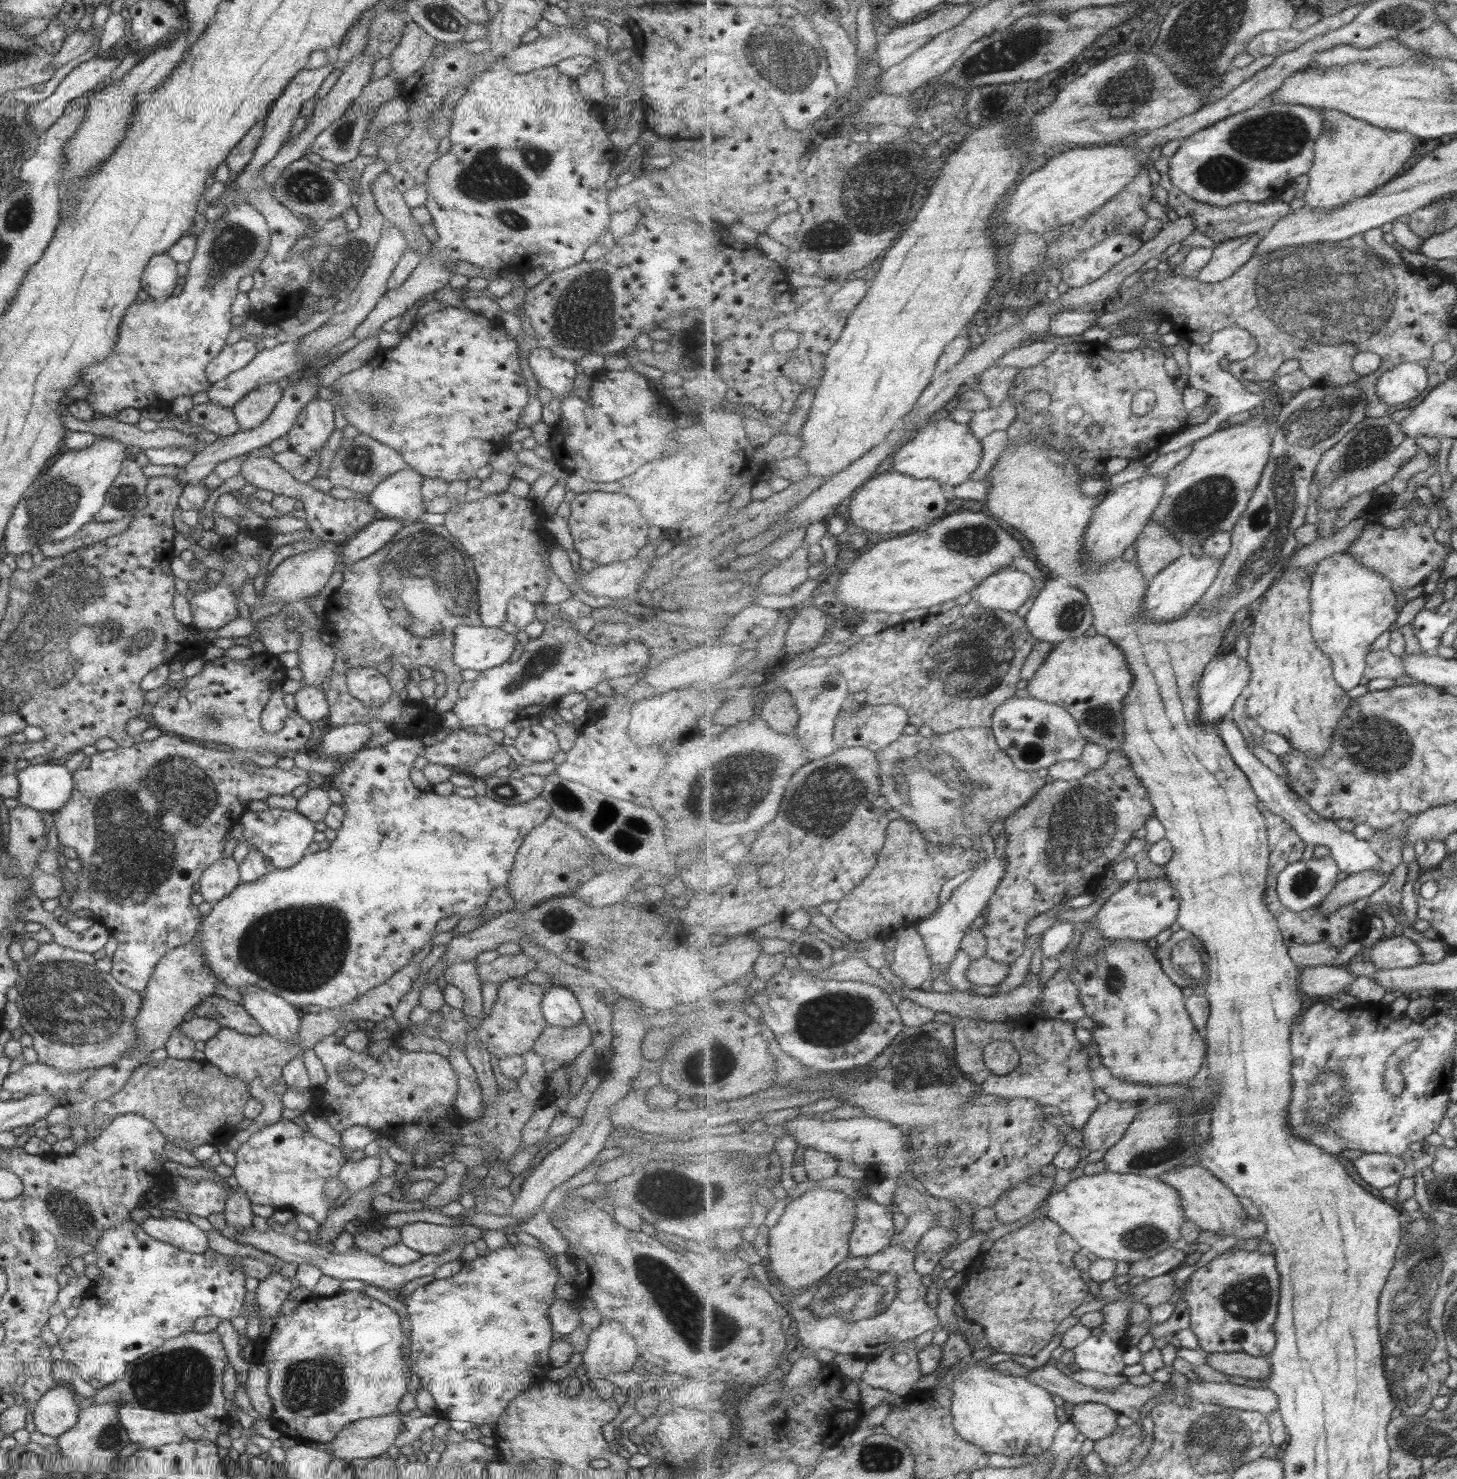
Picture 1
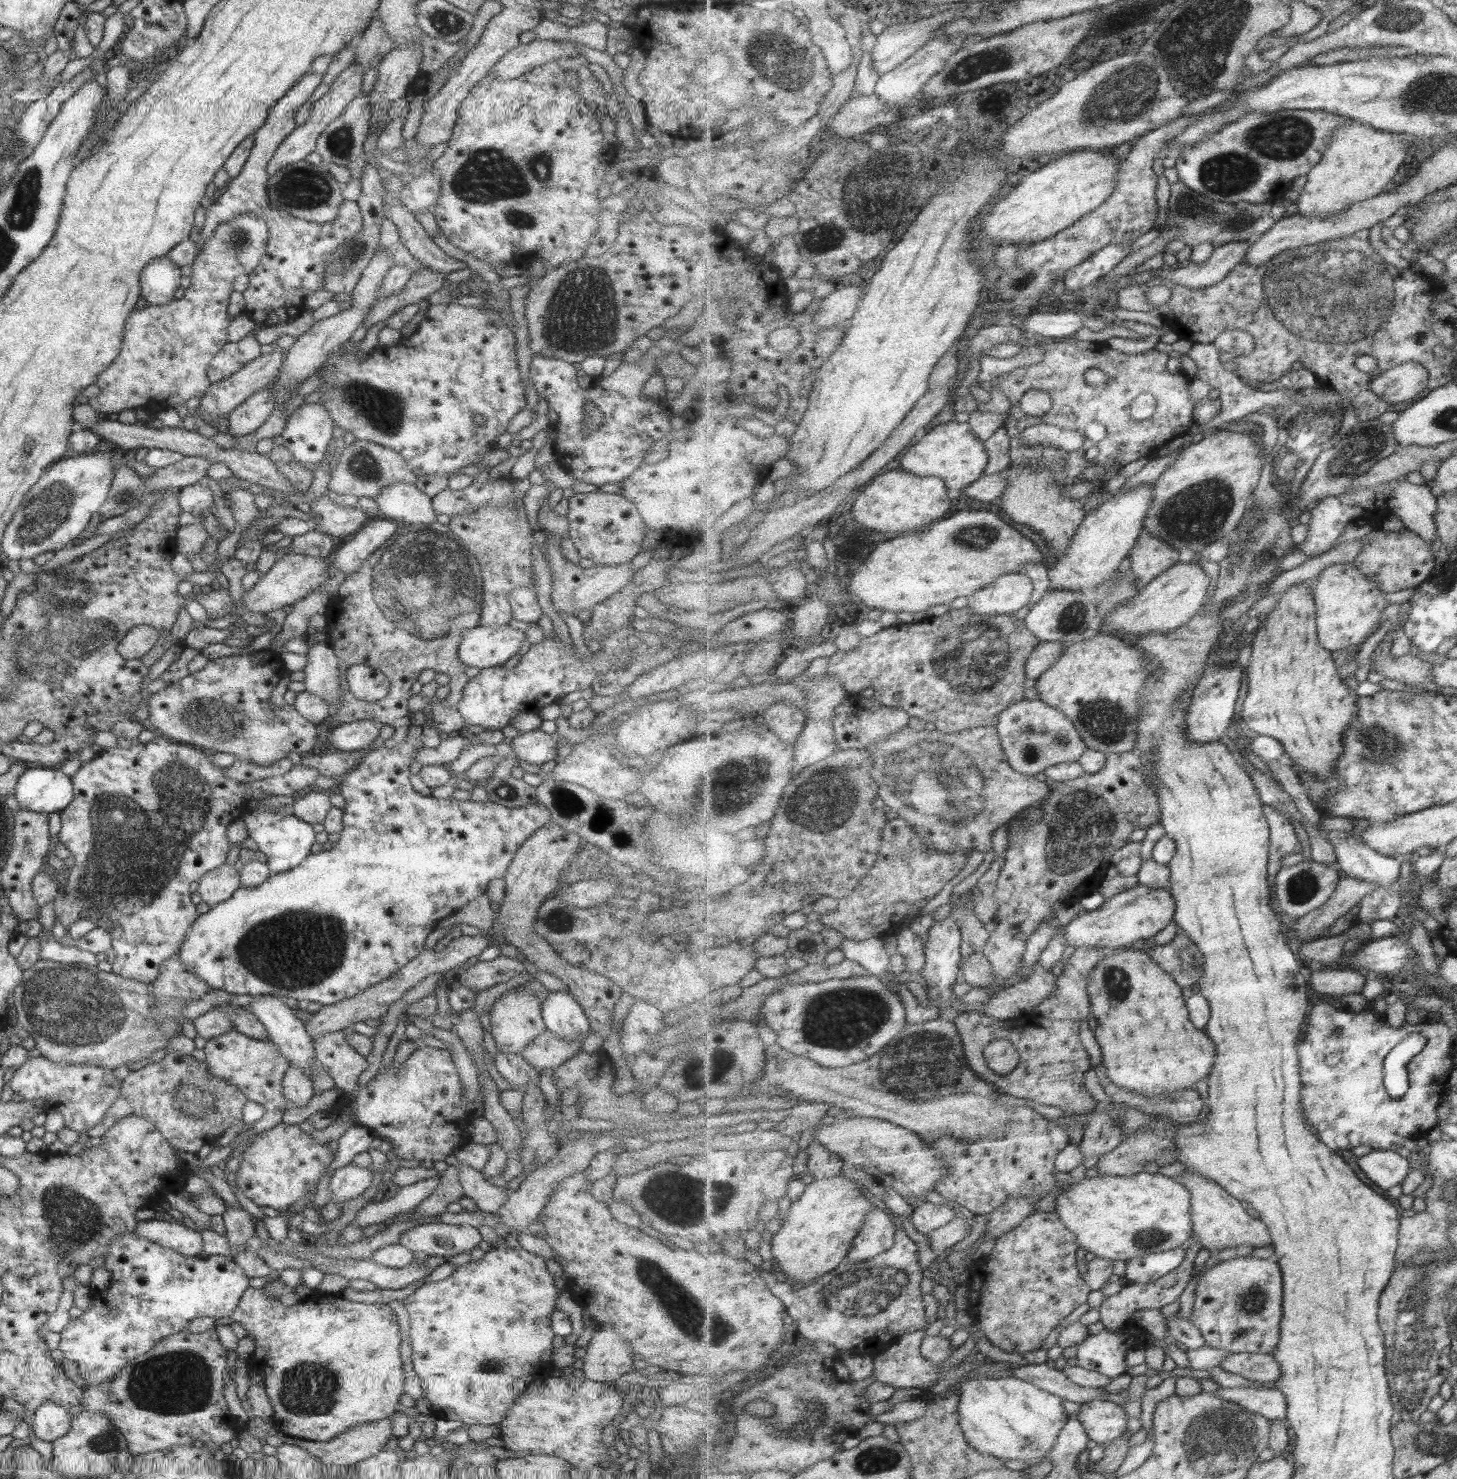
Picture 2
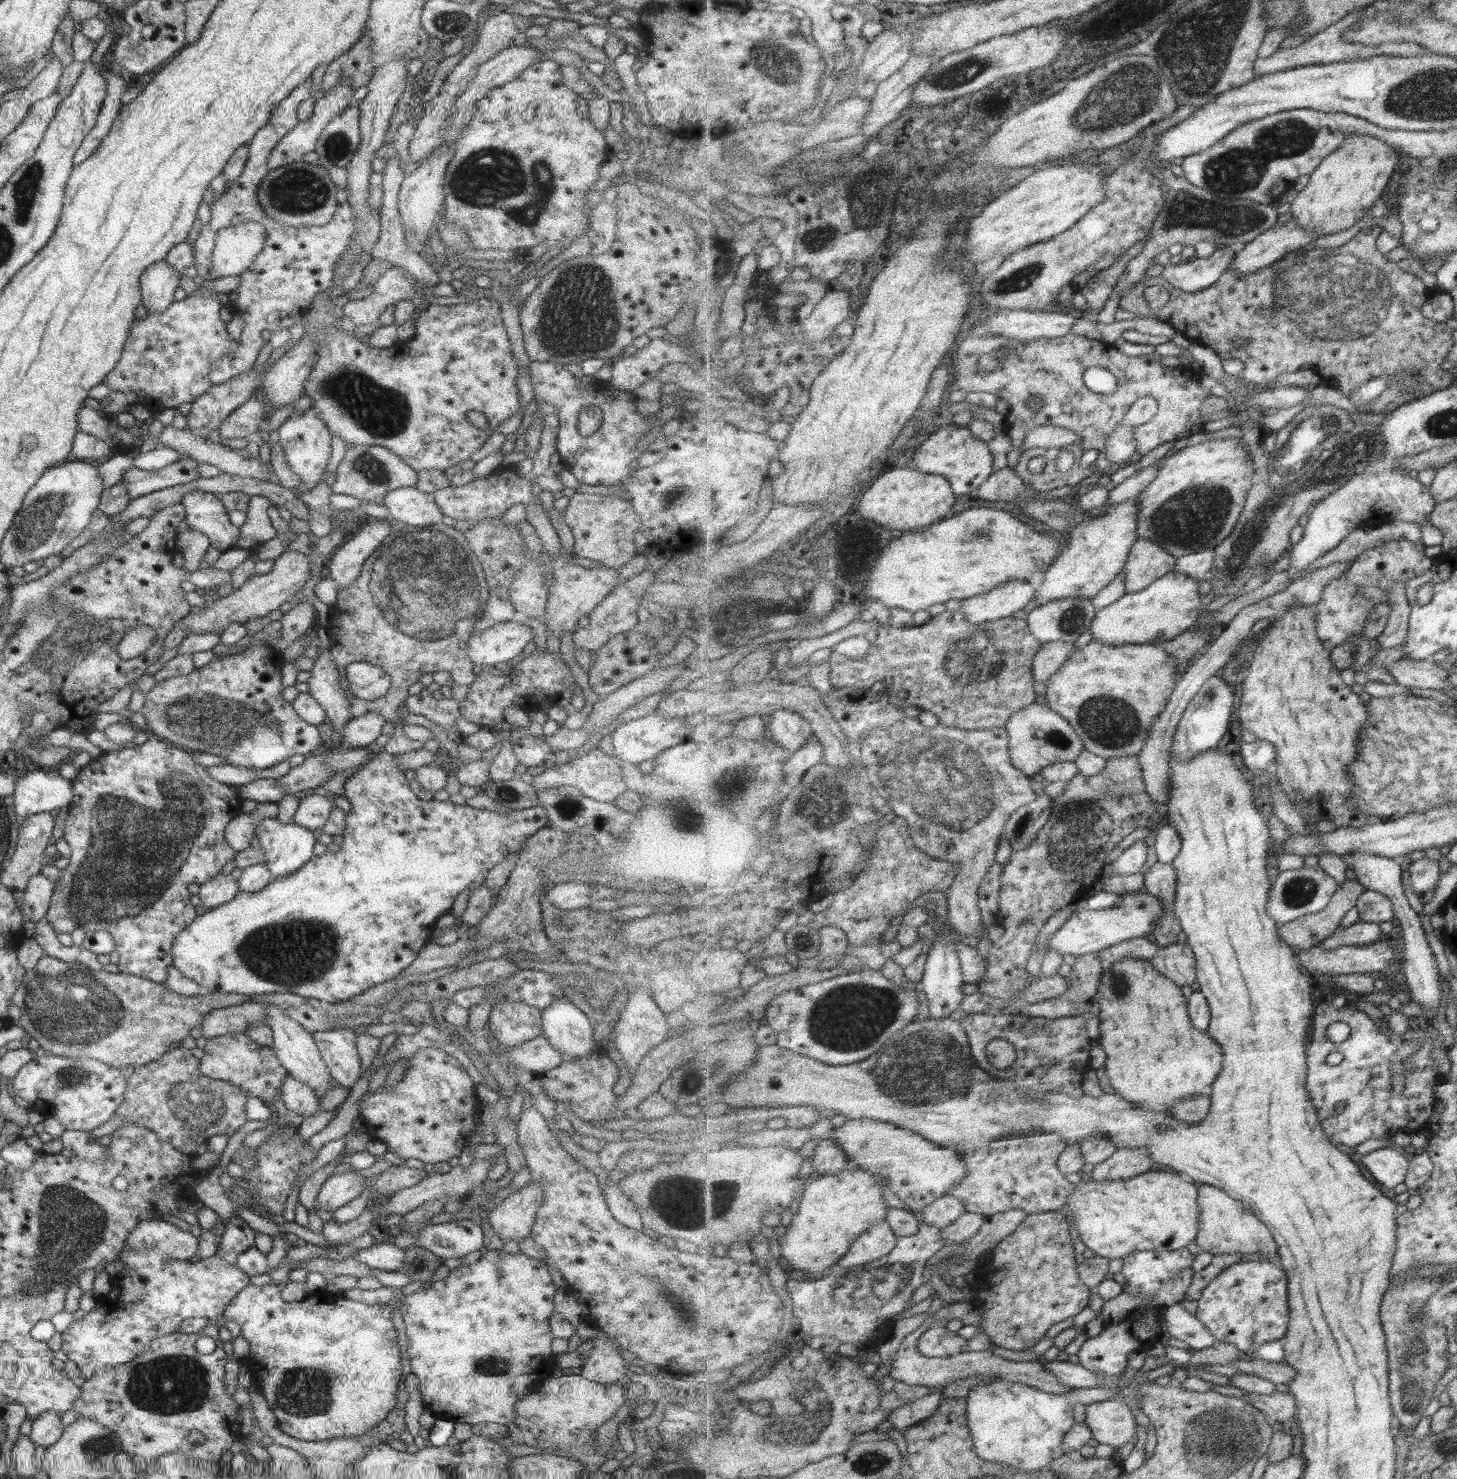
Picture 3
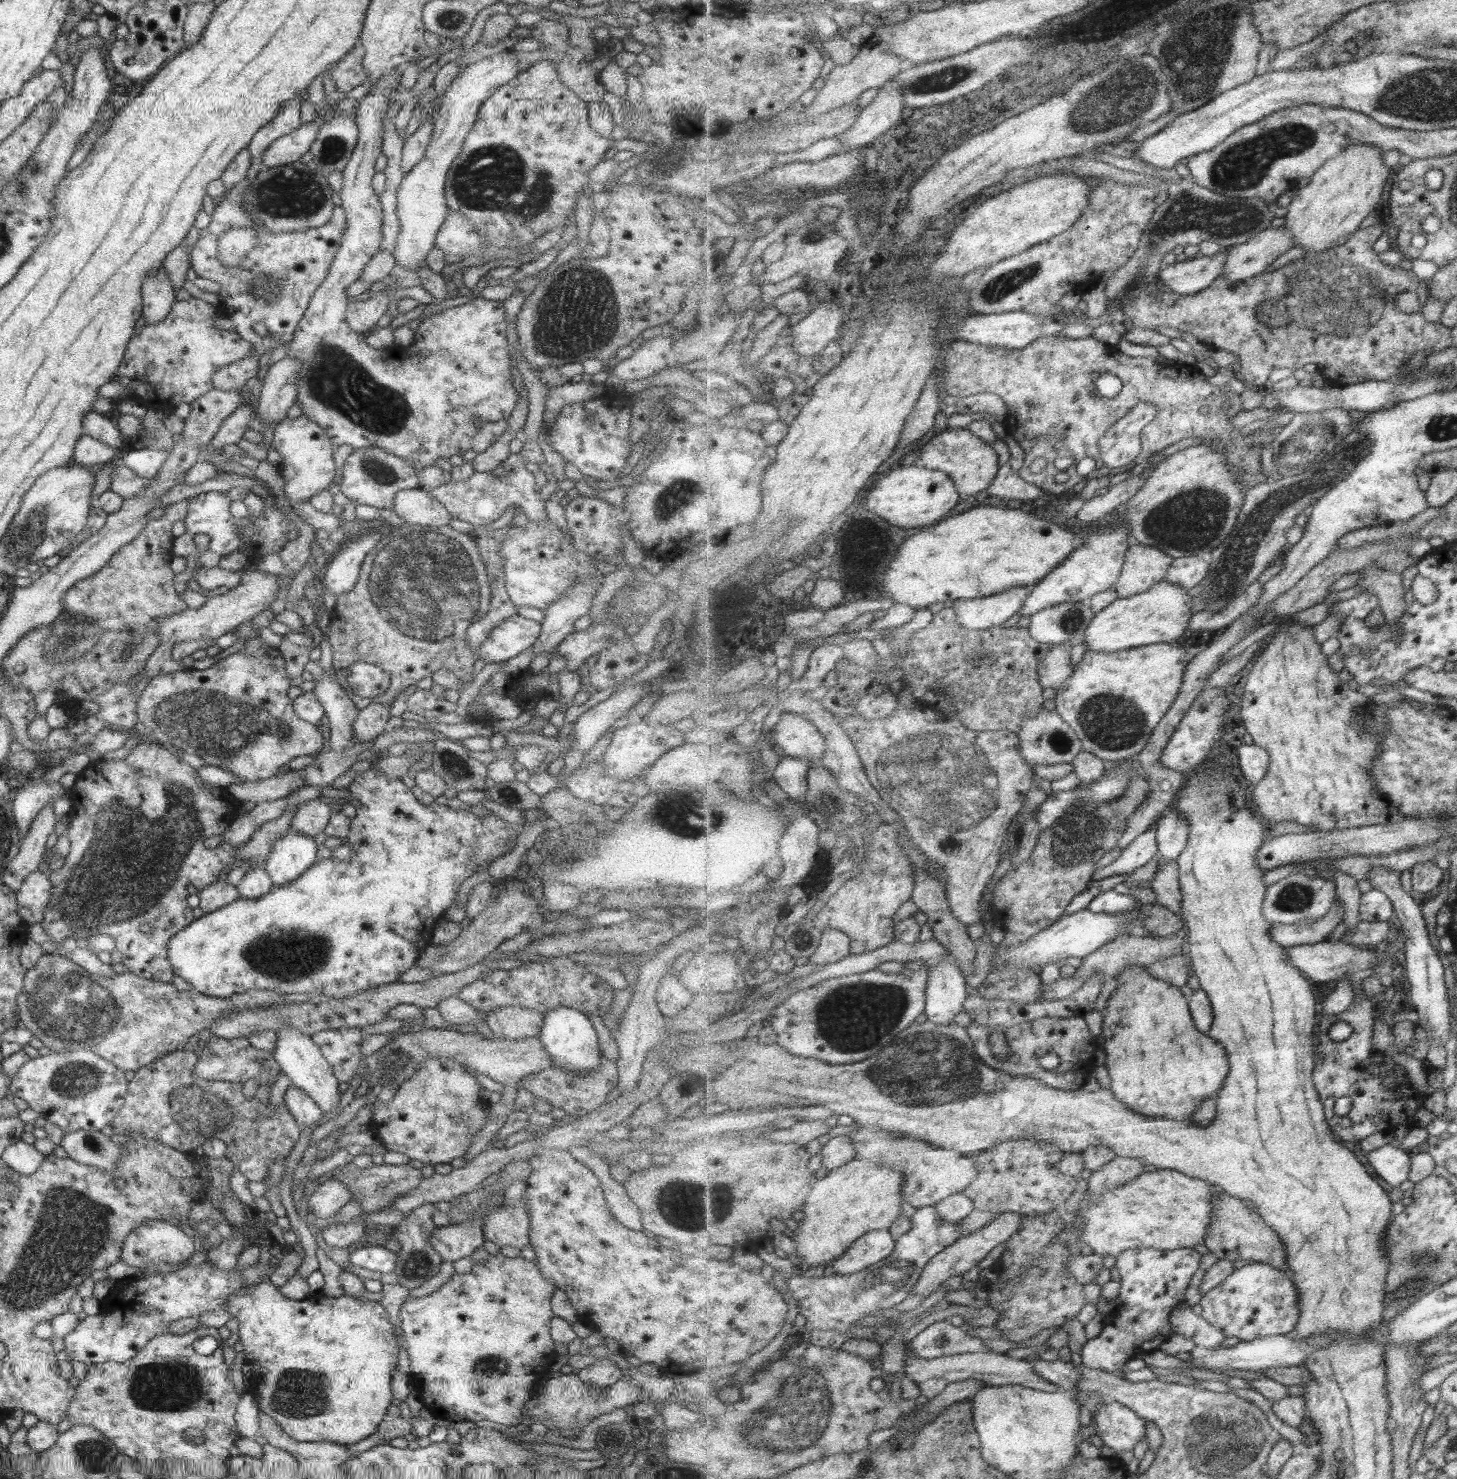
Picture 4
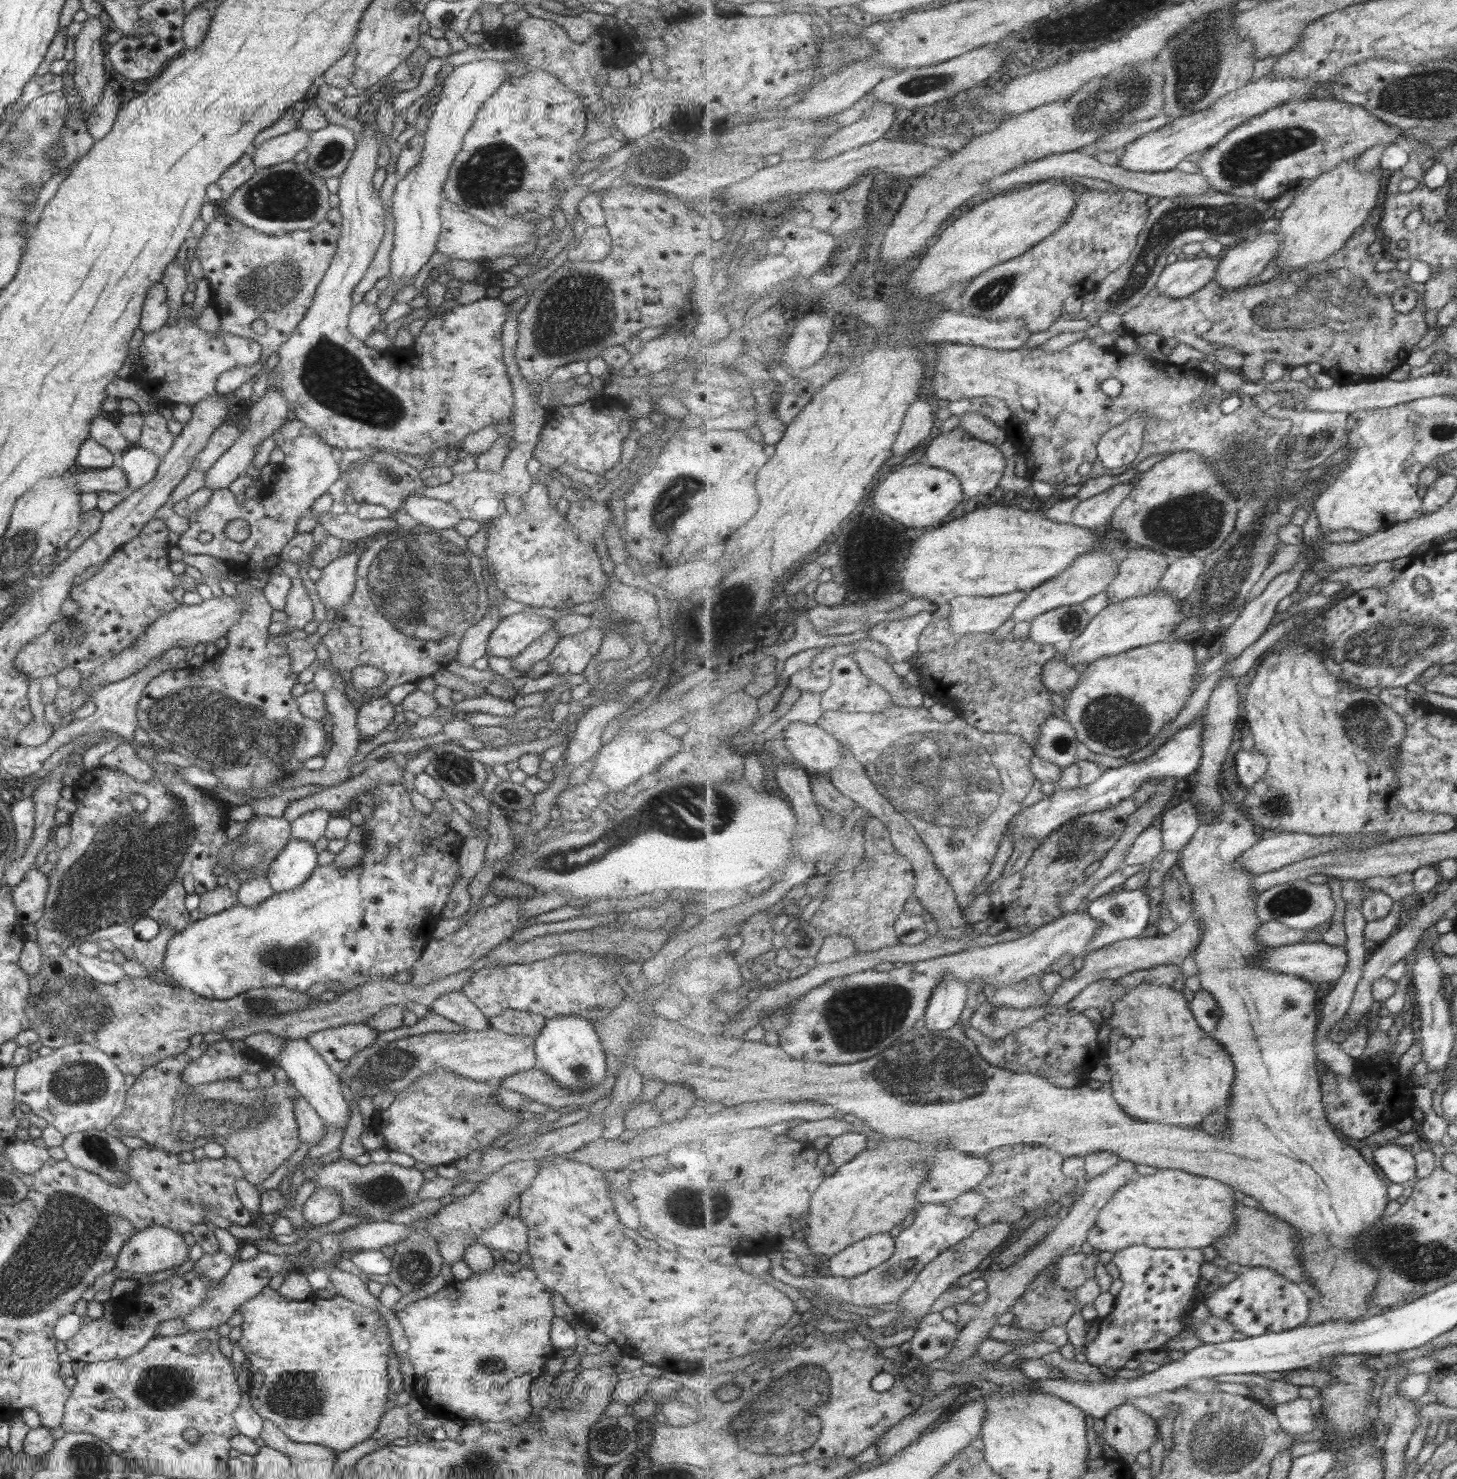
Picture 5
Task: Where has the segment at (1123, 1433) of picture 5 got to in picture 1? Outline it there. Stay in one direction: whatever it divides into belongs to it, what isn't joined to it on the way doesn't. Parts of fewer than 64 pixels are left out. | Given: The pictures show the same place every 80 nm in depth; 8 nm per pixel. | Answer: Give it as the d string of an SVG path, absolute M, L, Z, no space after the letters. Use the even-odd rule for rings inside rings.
M1084 1402L1074 1405L1071 1418L1074 1425L1093 1441L1112 1435L1117 1426L1119 1412L1100 1402Z

